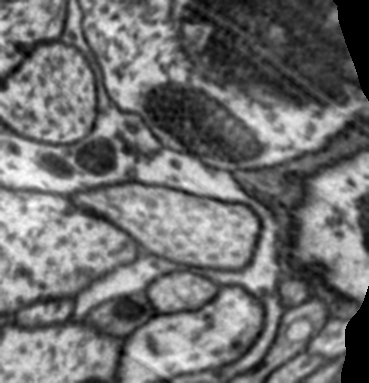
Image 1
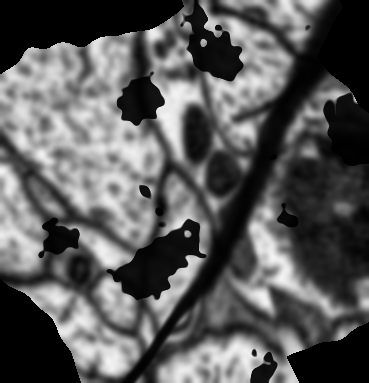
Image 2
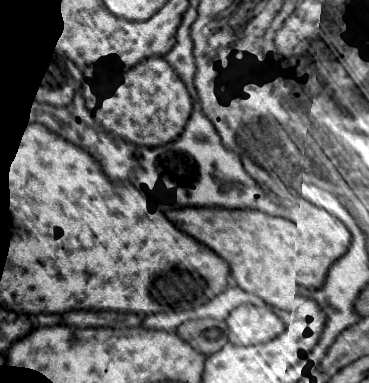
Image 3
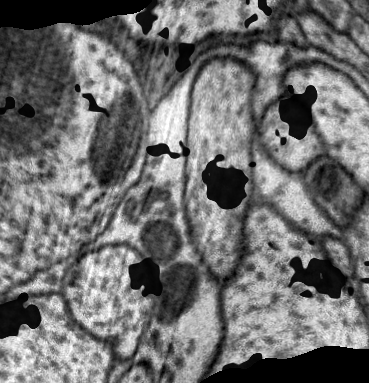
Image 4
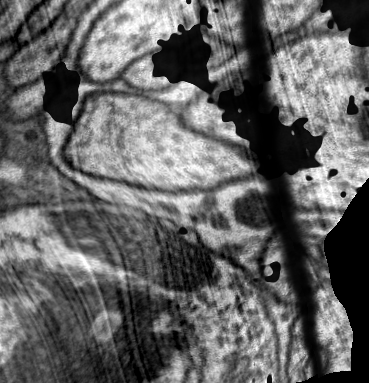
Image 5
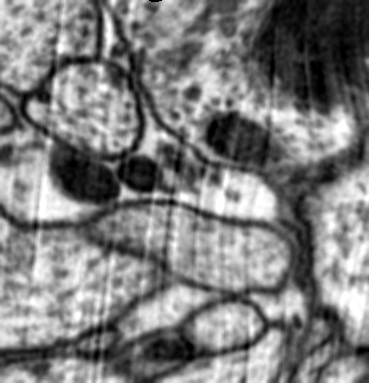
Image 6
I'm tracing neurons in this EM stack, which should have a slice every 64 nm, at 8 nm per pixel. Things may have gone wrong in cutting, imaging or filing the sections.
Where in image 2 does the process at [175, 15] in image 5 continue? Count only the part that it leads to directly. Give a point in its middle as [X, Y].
[70, 323]

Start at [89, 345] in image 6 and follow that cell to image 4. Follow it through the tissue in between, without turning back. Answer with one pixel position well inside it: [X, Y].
[339, 256]

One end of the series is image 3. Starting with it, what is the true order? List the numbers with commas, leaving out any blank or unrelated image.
3, 5, 1, 2, 4, 6

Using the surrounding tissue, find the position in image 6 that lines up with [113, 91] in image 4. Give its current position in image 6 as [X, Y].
[300, 146]

